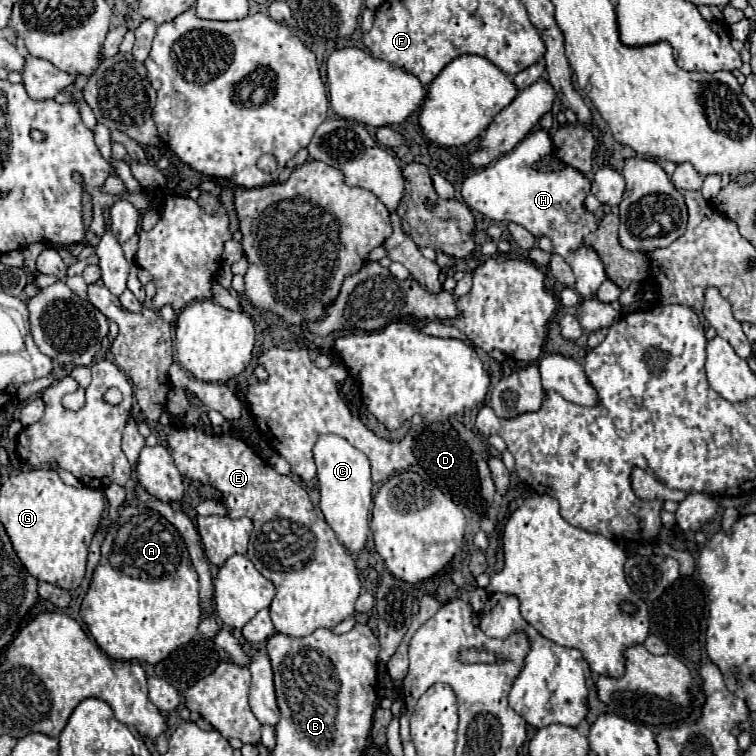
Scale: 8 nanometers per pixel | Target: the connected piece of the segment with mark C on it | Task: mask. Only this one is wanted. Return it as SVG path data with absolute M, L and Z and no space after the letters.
M333 434L321 436L313 448L313 454L317 464L317 480L321 490L319 506L323 510L323 516L327 524L333 528L339 542L349 552L361 552L369 536L369 510L373 506L373 496L371 496L373 482L371 482L369 460L347 440Z

